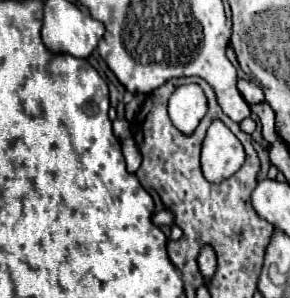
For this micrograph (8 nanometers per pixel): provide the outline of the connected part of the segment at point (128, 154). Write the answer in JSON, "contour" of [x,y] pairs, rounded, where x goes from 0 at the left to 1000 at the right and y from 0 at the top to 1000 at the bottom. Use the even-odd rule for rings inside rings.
{"contour":[[[434,463],[421,477],[421,503],[428,503],[428,530],[434,530],[434,564],[448,577],[469,577],[483,564],[483,544],[490,544],[490,523],[483,523],[483,510],[469,497],[469,477],[455,463]]]}

